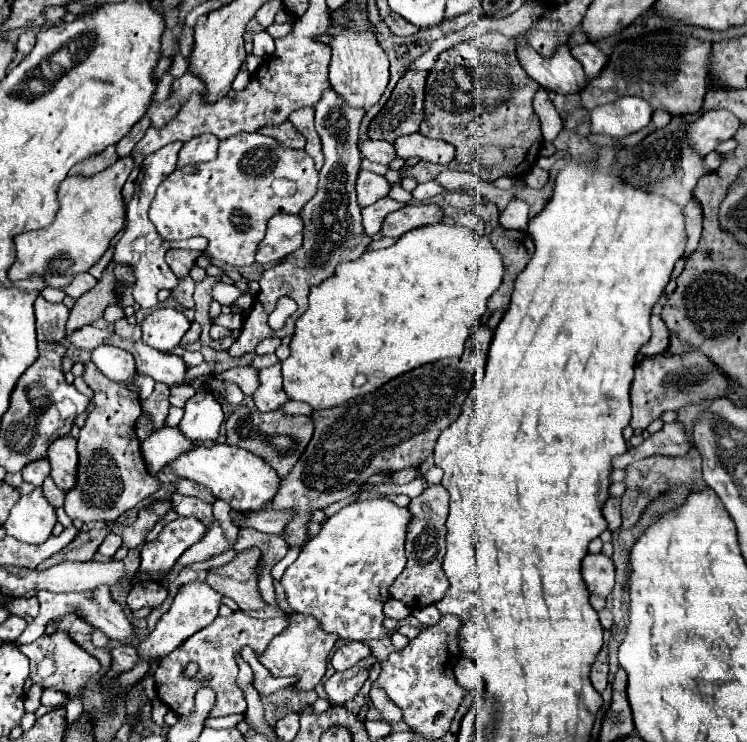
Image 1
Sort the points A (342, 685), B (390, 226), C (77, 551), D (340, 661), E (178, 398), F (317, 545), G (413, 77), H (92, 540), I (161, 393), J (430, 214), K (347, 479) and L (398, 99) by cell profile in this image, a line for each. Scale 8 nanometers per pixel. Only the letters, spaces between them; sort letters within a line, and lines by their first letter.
A
B J
C H
D
E
F
G L
I
K

